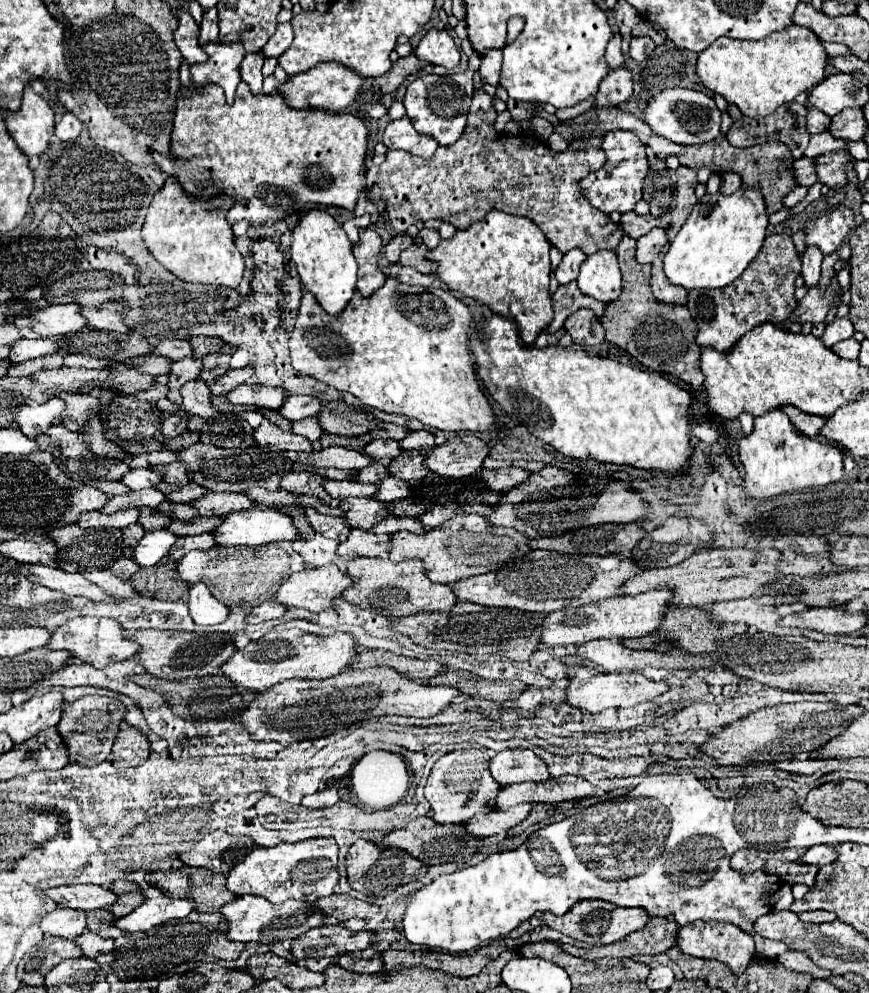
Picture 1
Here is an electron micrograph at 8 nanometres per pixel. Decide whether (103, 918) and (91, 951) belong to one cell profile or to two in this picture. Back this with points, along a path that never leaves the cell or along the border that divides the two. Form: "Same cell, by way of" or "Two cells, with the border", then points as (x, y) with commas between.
Two cells, with the border (87, 930), (93, 931), (94, 933), (96, 933), (96, 935), (99, 935), (100, 937), (115, 940)

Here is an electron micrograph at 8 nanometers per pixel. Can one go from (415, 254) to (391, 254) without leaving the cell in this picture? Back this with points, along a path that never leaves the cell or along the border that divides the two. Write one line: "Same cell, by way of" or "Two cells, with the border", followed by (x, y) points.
Two cells, with the border (398, 263), (402, 251), (410, 247), (410, 245), (412, 245), (412, 243), (415, 242)

